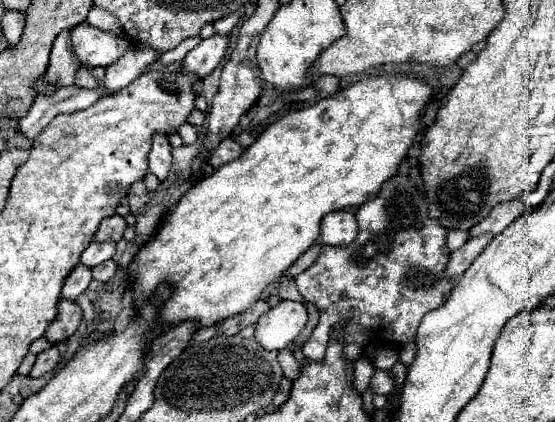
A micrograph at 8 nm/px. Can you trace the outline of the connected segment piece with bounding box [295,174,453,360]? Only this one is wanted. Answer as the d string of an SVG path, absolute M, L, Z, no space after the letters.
M395 174L389 178L379 194L353 208L355 220L359 224L359 234L355 242L351 242L345 248L333 248L333 246L323 246L319 258L313 262L311 268L301 272L295 280L299 294L315 304L319 308L319 324L313 330L313 336L305 342L303 354L313 360L323 360L331 328L339 322L345 322L343 336L345 336L345 358L357 360L361 356L363 346L375 336L380 335L380 343L386 338L386 346L395 343L399 347L404 346L415 338L417 326L421 318L439 308L443 304L443 294L453 288L453 282L445 278L445 264L449 260L449 250L445 246L445 236L447 230L437 222L437 218L429 216L427 210L427 196L425 190L415 186L409 174Z

